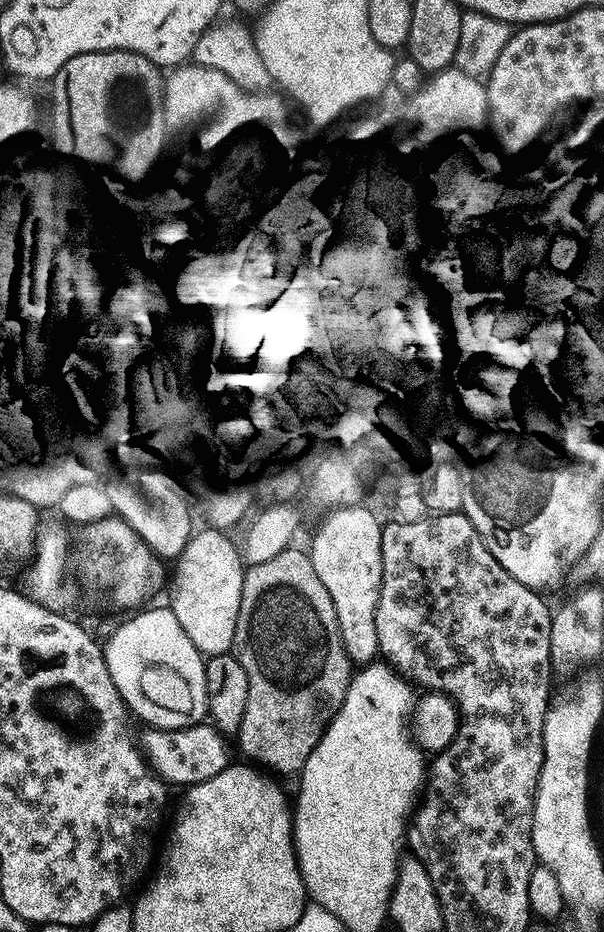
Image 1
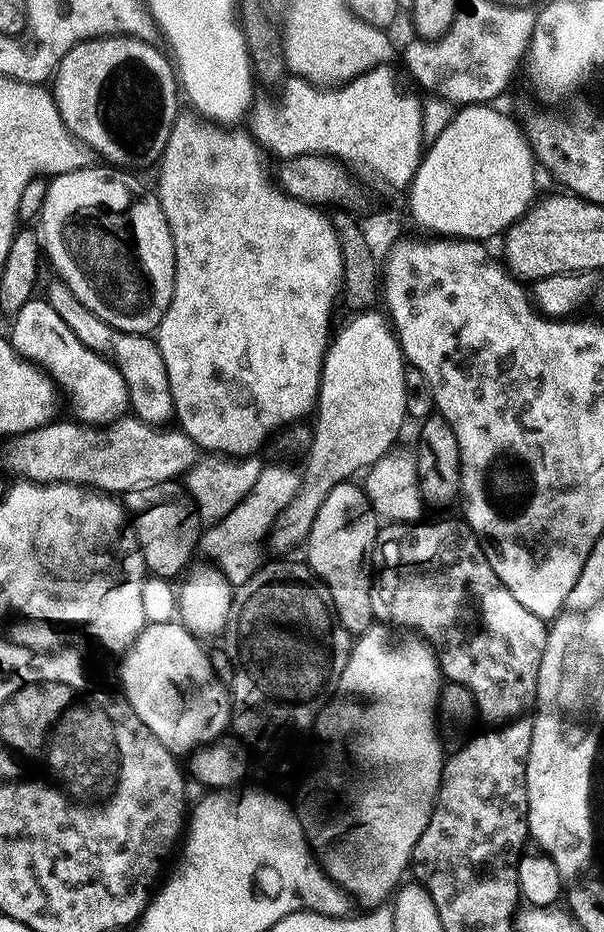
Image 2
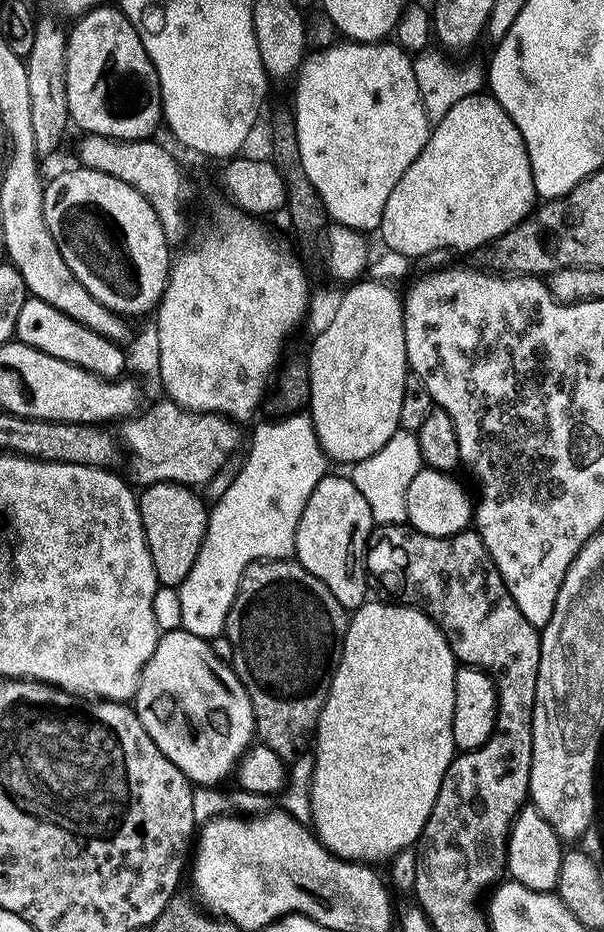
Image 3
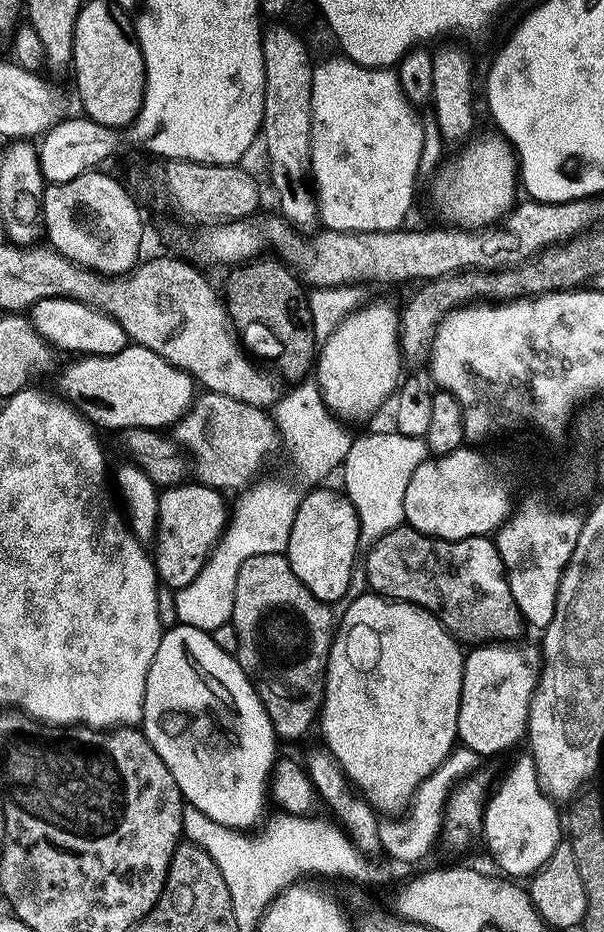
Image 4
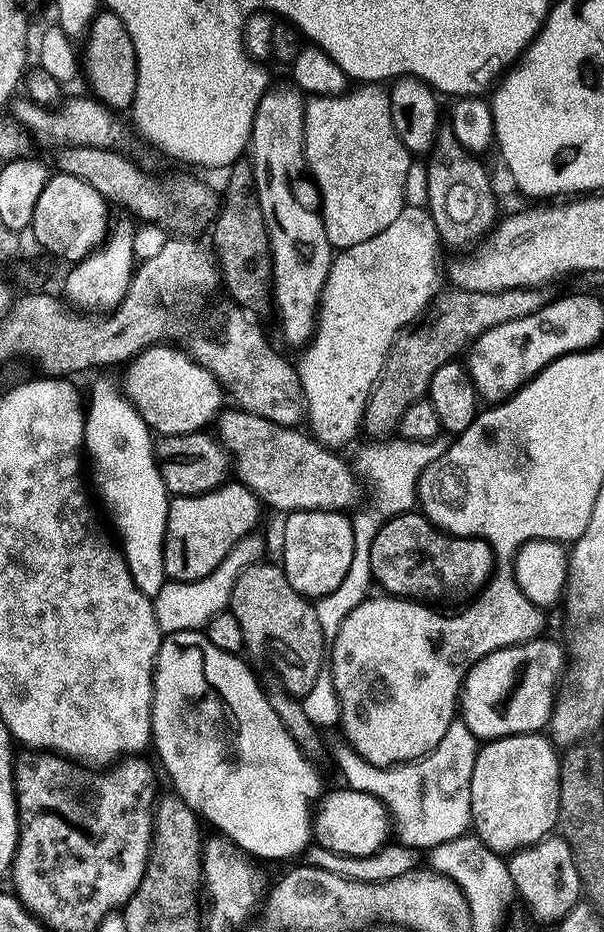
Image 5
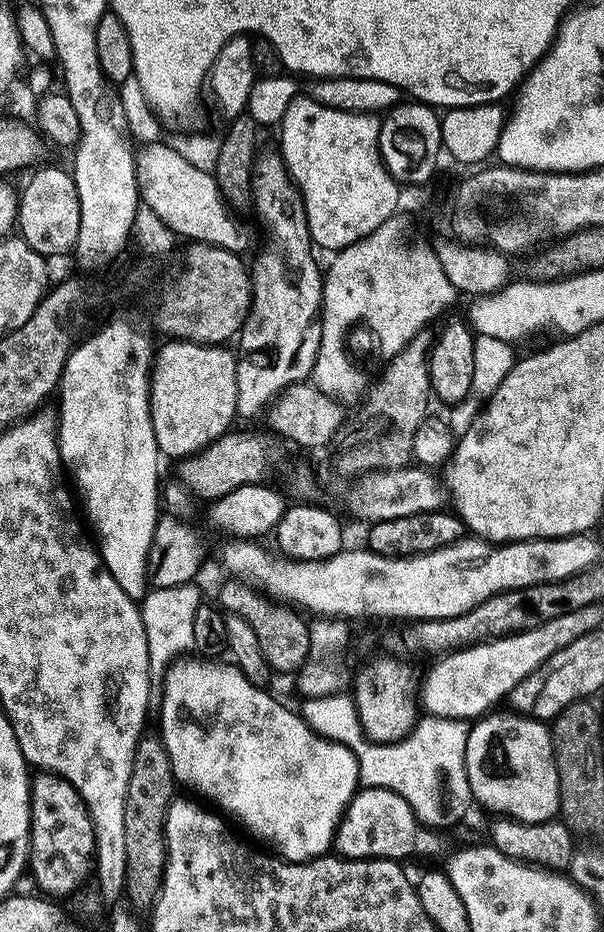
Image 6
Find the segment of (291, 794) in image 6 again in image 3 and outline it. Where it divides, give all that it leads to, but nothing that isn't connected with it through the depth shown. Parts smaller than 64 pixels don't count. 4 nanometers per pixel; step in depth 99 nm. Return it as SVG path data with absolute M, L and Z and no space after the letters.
M183 630L165 631L157 639L154 654L148 659L140 675L140 685L134 697L134 707L136 709L136 717L142 722L146 734L150 734L150 738L154 738L158 750L162 750L162 754L166 754L166 758L170 758L170 762L174 762L174 766L178 766L178 770L182 770L182 774L187 776L189 781L196 786L216 786L221 783L219 780L224 780L227 776L231 777L234 769L239 765L240 757L248 751L254 740L256 731L254 710L251 709L250 698L247 696L243 682L236 676L233 665L227 659L220 657L211 648L209 641Z

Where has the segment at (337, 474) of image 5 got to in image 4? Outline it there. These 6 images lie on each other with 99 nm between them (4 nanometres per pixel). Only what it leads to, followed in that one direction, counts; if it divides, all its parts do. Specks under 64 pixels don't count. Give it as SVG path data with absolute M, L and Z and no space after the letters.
M205 391L200 395L186 415L173 425L172 437L192 457L192 468L199 483L221 492L242 490L255 481L270 454L279 451L277 426L263 408L217 392Z

